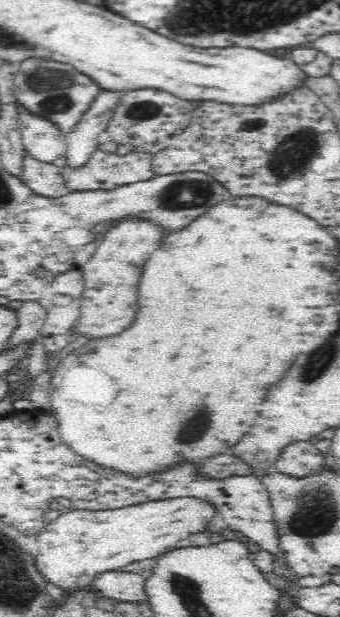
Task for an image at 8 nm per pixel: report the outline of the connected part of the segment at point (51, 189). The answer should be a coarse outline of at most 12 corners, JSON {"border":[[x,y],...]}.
{"border":[[23,156],[23,182],[37,196],[68,194],[56,164]]}

